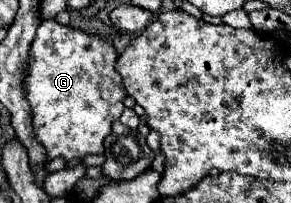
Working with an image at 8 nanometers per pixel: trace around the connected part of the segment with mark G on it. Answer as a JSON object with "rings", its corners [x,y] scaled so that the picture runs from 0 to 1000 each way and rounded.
{"rings":[[[182,94],[148,103],[127,143],[127,182],[107,222],[107,330],[86,379],[93,409],[93,498],[113,537],[113,616],[127,695],[162,734],[168,783],[223,773],[292,773],[306,754],[354,754],[354,695],[381,655],[388,596],[402,596],[430,537],[430,438],[416,419],[416,379],[395,350],[402,251],[388,212],[333,163],[299,163],[278,143],[251,143],[237,123],[210,123]]]}

